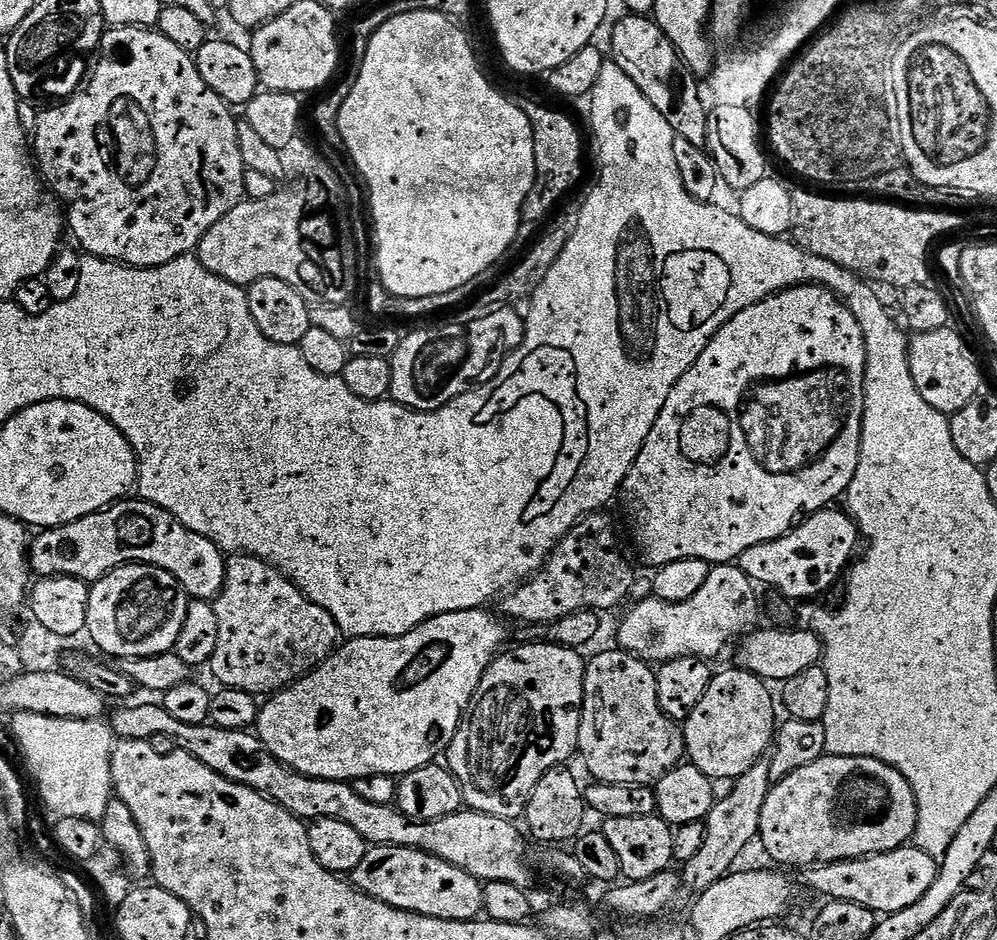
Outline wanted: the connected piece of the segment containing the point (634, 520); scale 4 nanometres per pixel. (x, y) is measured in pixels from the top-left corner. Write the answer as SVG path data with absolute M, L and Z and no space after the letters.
M800 284L797 288L787 288L785 292L775 292L773 296L767 296L762 302L758 302L754 306L746 306L746 310L734 314L734 318L730 318L730 322L726 322L726 326L722 326L708 339L706 350L702 350L698 362L694 362L694 366L690 370L686 370L686 374L682 374L678 386L674 386L674 390L670 390L670 398L666 398L666 406L662 406L662 410L658 414L658 422L654 422L654 430L650 430L650 438L646 438L646 442L634 462L634 466L630 466L630 474L626 474L624 479L622 485L624 512L628 515L629 522L632 523L632 536L636 539L637 546L640 547L640 556L649 564L649 569L655 570L666 566L670 562L682 562L686 558L698 558L713 566L739 561L740 556L746 554L746 550L750 550L750 546L758 546L762 542L777 540L779 536L785 536L786 533L791 532L797 521L805 514L819 512L835 505L832 503L839 496L841 499L847 493L850 482L854 478L854 470L858 470L860 439L862 438L862 418L864 417L865 374L866 338L862 338L862 326L858 326L858 318L854 318L854 314L850 314L847 303L841 300L839 296L835 296L829 288L823 288L817 284Z

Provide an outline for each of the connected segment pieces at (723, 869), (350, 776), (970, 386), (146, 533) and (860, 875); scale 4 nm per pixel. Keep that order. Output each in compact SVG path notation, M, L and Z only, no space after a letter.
M767 758L754 762L754 766L750 766L750 770L746 770L746 774L742 774L731 785L732 788L728 793L721 795L717 799L716 804L710 810L707 820L703 821L706 830L706 842L702 842L702 850L698 850L698 854L694 854L694 858L690 858L690 862L683 865L682 868L682 888L685 893L699 894L705 892L710 886L714 886L714 882L718 882L729 872L737 867L736 859L747 850L753 843L757 843L760 835L760 823L762 822L762 806L766 806L766 798L768 791L772 788L774 781L770 778L770 762Z
M484 608L438 614L401 636L345 639L313 672L263 701L255 735L287 768L314 778L351 782L374 774L405 776L447 753L472 695L503 644L503 626Z
M949 326L942 330L930 330L929 332L917 332L908 341L908 357L910 358L910 374L914 374L914 386L918 386L918 394L934 406L934 410L951 414L962 410L971 400L981 395L980 388L980 364L972 353L972 348Z
M125 498L103 512L37 536L30 544L30 568L37 577L69 576L95 582L124 564L152 564L174 574L193 600L215 601L224 585L225 553L210 538L186 530L166 510L139 498Z
M914 846L895 848L882 854L864 856L860 860L843 860L818 864L799 873L800 880L812 892L829 901L856 903L877 914L901 912L918 902L934 886L938 871L937 857Z

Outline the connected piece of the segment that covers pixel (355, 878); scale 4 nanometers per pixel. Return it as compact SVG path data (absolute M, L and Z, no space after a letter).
M377 844L350 874L350 882L367 896L386 902L398 910L426 914L430 918L475 920L484 910L484 884L478 878L434 858L422 850Z

